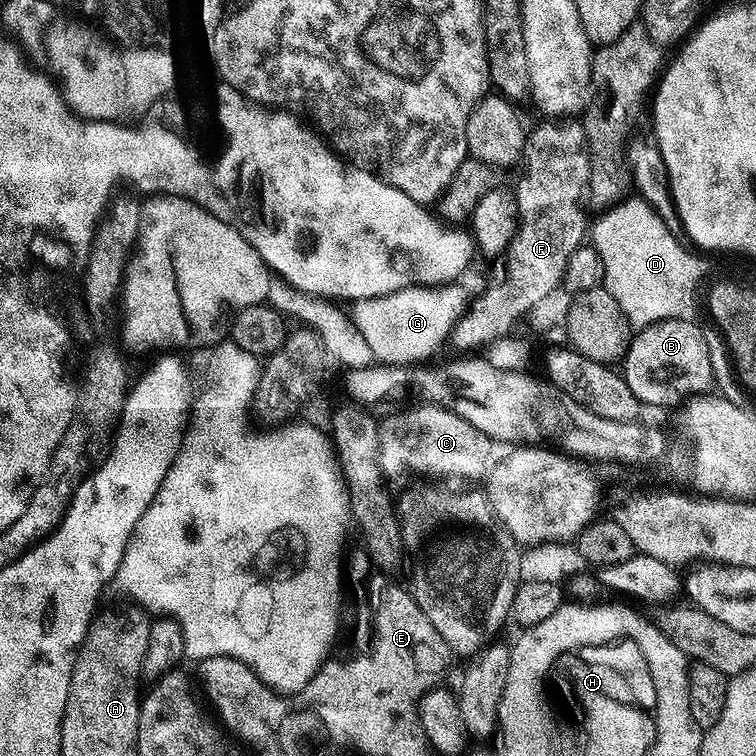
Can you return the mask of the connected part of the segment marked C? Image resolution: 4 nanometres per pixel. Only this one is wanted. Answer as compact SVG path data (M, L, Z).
M424 402L421 408L408 408L379 425L378 458L385 477L421 472L424 476L453 476L456 480L476 480L489 471L493 441L482 430L470 426L466 418L435 402Z

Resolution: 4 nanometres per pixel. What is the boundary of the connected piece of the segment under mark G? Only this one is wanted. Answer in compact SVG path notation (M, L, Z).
M413 286L373 300L351 301L350 320L366 338L372 360L380 364L414 366L432 356L451 337L453 328L469 307L460 286Z

